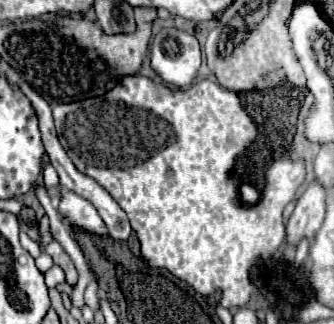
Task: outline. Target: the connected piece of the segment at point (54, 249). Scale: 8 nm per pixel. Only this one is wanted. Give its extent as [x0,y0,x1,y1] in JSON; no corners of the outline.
[46,241,78,285]

